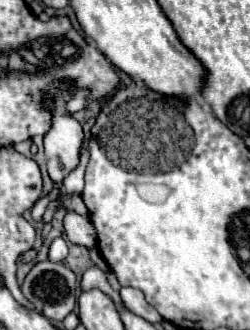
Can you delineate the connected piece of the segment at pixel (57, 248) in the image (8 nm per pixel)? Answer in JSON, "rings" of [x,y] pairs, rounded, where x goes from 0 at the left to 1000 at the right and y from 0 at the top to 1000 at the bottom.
{"rings":[[[220,721],[212,733],[204,733],[204,745],[196,745],[196,788],[204,794],[252,794],[260,782],[268,782],[268,733],[252,727],[252,721]]]}

